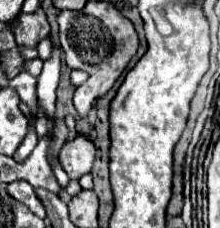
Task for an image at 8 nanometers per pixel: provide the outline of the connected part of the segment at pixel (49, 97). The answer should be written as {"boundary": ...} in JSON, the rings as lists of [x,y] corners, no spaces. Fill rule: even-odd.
{"boundary":[[[54,47],[54,53],[48,61],[44,61],[44,69],[38,77],[38,103],[44,107],[48,115],[54,115],[54,101],[56,101],[56,87],[60,79],[60,49]]]}

